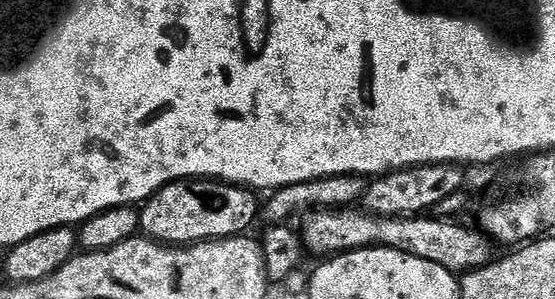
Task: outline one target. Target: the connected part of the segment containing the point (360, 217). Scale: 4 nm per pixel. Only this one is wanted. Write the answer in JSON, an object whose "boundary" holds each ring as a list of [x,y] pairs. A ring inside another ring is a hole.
{"boundary":[[[348,207],[316,209],[306,214],[302,221],[304,250],[308,254],[316,253],[319,259],[330,259],[340,253],[351,253],[354,249],[396,249],[405,251],[405,255],[417,255],[417,259],[429,259],[429,263],[437,263],[450,273],[462,275],[491,264],[496,256],[496,246],[486,233],[475,227],[466,229],[459,225],[463,223],[434,215],[379,217],[359,207]]]}

